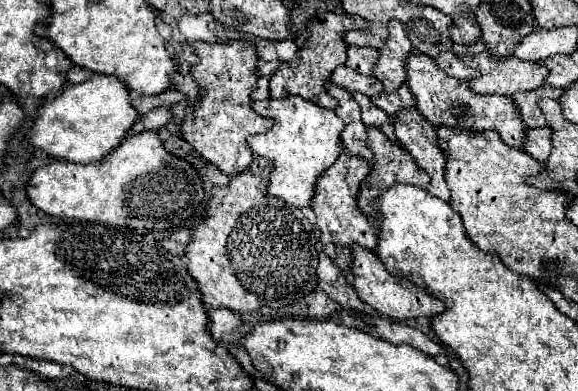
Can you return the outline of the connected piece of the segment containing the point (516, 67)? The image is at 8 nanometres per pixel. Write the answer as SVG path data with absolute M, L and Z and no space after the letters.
M476 54L473 56L459 56L471 68L481 72L479 78L471 80L471 90L479 94L503 94L513 96L515 92L535 90L545 84L549 70L537 62L525 62L515 56L509 60L497 62L491 54Z

